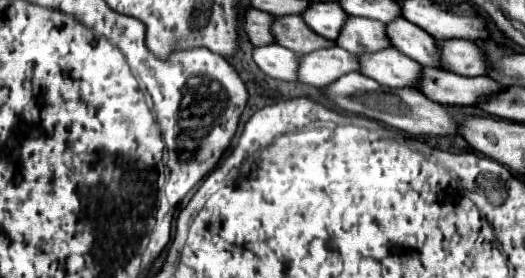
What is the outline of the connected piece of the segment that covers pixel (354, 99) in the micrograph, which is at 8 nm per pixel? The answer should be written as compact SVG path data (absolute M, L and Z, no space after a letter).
M346 74L344 78L338 78L334 84L330 84L326 90L326 96L338 104L342 110L360 114L372 120L382 120L382 124L388 124L392 128L398 128L410 136L458 136L460 134L460 122L450 114L450 110L434 100L428 100L420 90L412 88L398 88L392 90L388 86L380 86L372 78L364 74Z

